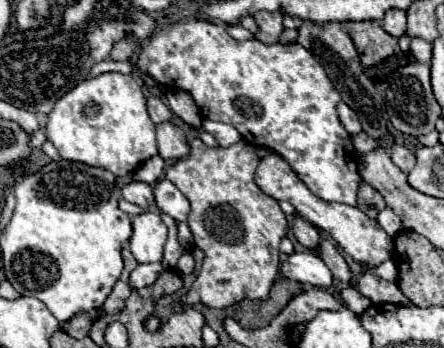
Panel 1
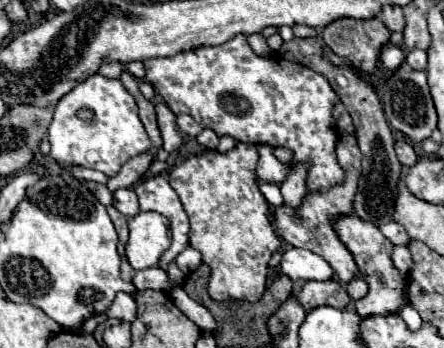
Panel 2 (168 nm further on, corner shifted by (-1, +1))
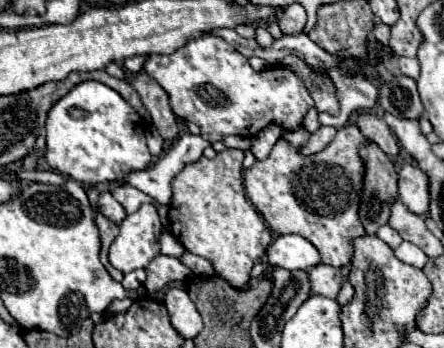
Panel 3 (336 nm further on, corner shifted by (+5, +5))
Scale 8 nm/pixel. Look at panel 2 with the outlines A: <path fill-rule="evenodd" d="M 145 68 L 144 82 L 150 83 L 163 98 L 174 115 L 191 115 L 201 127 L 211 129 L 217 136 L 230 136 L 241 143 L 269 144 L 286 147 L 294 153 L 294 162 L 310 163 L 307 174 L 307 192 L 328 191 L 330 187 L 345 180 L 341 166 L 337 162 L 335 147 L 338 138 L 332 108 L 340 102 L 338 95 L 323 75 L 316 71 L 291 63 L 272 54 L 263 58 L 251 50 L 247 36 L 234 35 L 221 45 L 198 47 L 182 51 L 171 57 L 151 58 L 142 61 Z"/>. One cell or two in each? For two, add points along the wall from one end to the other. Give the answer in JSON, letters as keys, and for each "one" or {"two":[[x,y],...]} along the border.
{"A":"one"}

